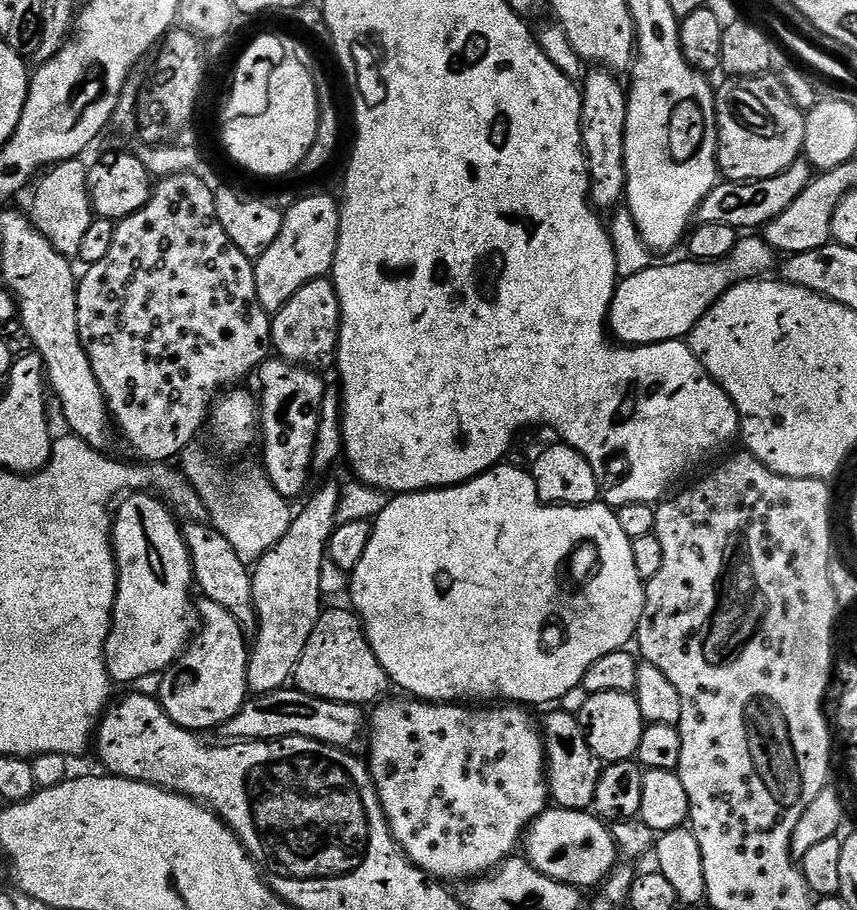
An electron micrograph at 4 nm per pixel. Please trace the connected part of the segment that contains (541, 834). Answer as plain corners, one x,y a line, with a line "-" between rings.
549,807
526,829
526,859
542,874
587,890
603,885
618,864
618,851
609,825
591,811

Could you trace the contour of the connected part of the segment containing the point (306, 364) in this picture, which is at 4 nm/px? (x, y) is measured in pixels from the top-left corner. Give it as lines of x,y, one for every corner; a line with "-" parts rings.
321,278
306,282
272,316
272,347
281,360
288,360
302,368
323,369
323,364
333,359
340,333
340,303
331,279

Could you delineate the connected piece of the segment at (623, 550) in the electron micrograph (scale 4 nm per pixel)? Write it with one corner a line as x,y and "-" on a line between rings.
501,462
495,468
490,468
480,476
475,476
472,480
467,480
464,484
454,484
451,488
429,488
426,492
406,492
396,494
388,501
388,505
374,519
372,524
372,533
370,542
366,542
366,554
362,554
362,562
350,574
350,593
352,592
352,604
361,624
364,626
364,635
367,636
374,654
378,658
380,665
386,670
389,681
401,688
401,693
409,697
425,702
439,702
441,704
450,704
453,702
492,702
495,696
501,696
501,701
511,702
517,706
533,706
532,704
552,704
555,705
564,694
569,693
574,687
583,685
586,670
598,662
598,658
606,658
606,654
614,654
627,649
635,641
638,622
642,618
644,609
644,589
645,581
641,580
638,569
634,567
634,550
632,549
632,540
625,532
622,526
618,526
618,518
615,511
609,505
603,502
594,504
584,504
581,508
570,508
558,504
546,504
541,501
536,483
532,477
531,471
515,468
509,462

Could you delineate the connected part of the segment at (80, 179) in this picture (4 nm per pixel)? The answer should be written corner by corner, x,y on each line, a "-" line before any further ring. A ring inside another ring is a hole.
77,158
51,167
36,188
30,211
30,218
39,232
56,251
71,260
78,257
82,237
94,218
88,194
88,168
82,163

